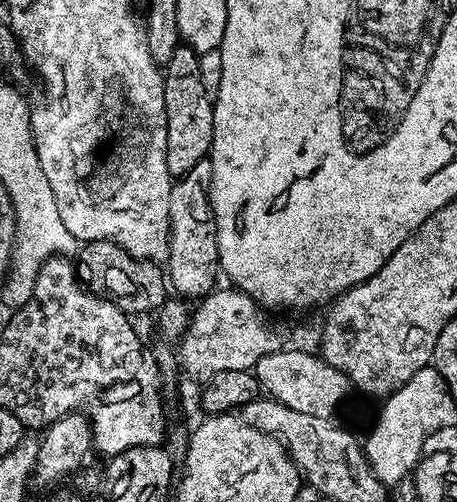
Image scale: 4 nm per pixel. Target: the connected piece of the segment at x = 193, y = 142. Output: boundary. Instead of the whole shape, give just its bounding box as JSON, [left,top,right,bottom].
[164,46,213,177]

